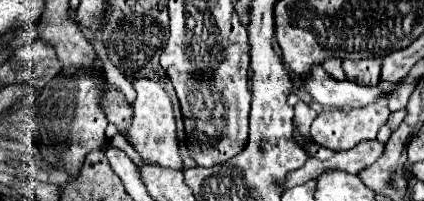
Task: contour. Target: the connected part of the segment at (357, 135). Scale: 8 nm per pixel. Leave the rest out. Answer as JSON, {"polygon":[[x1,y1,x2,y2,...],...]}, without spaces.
{"polygon":[[384,101,360,109,324,111,314,119,314,139,318,145,334,151,350,149,364,139,376,139,388,115]]}

